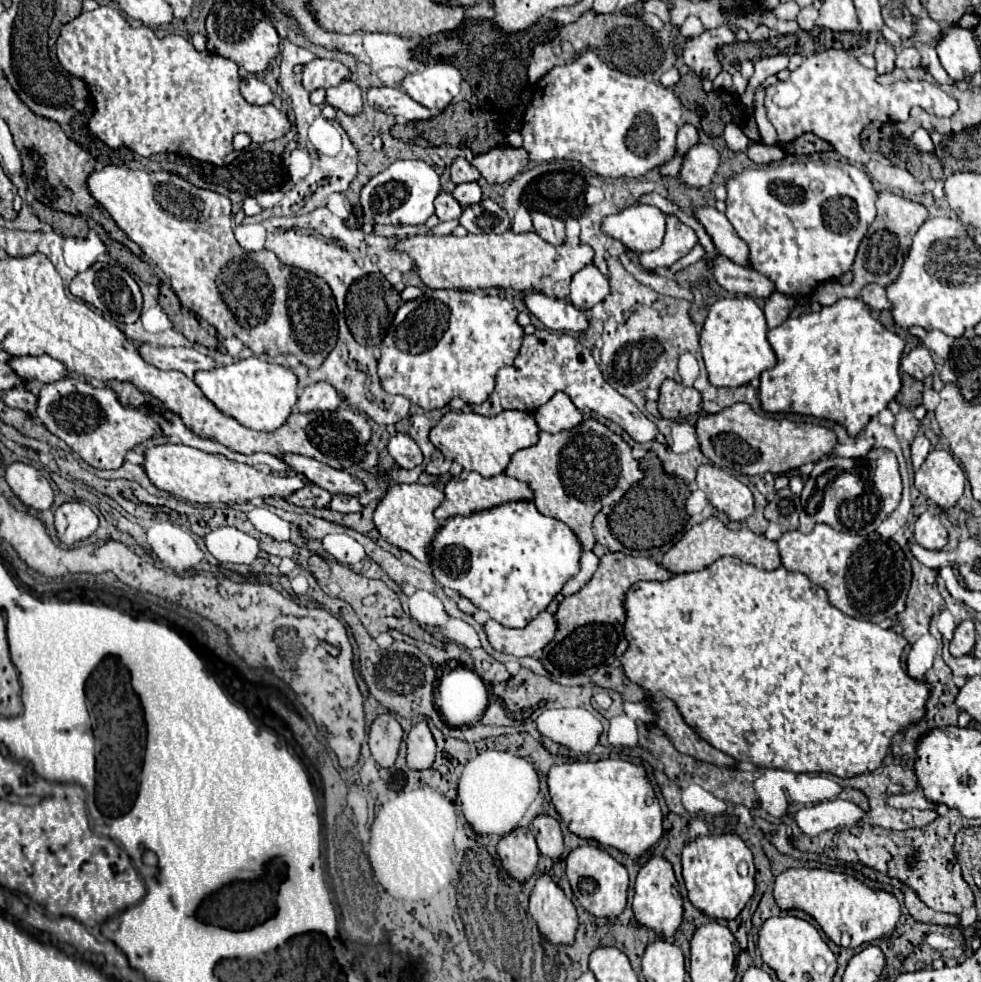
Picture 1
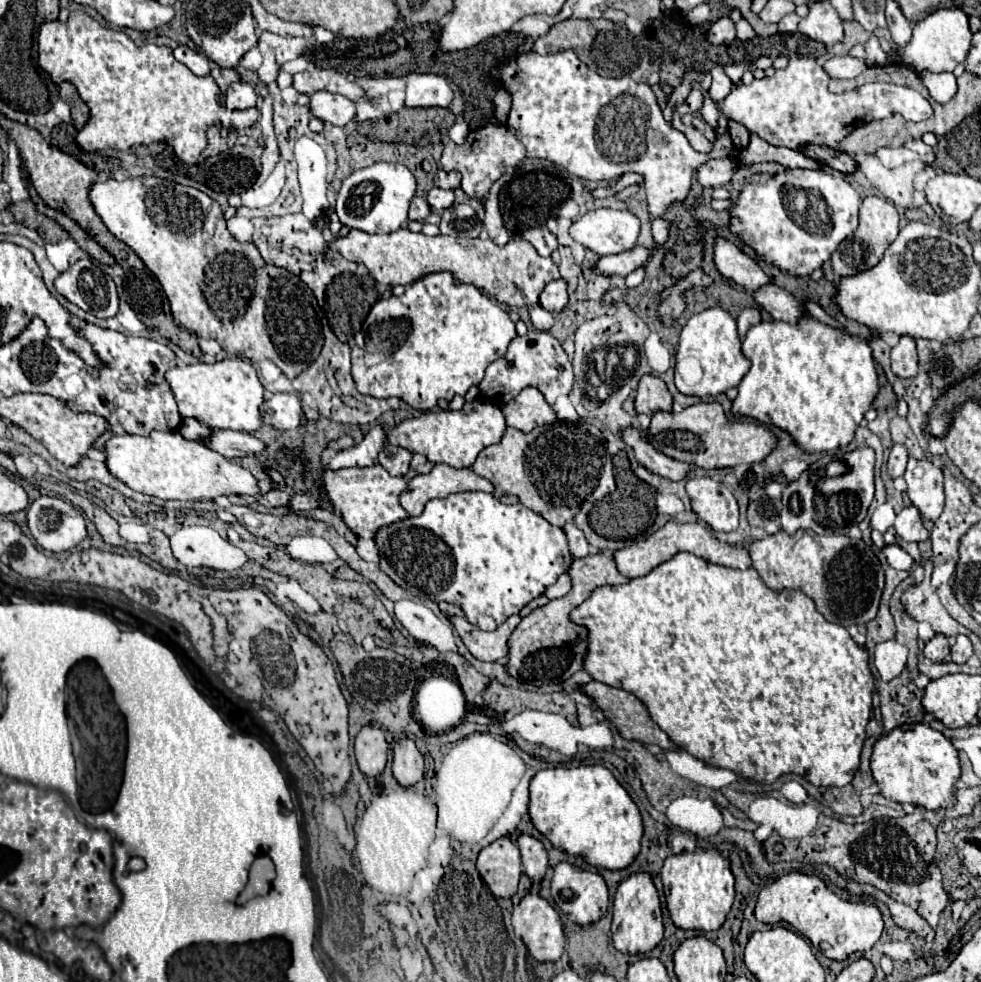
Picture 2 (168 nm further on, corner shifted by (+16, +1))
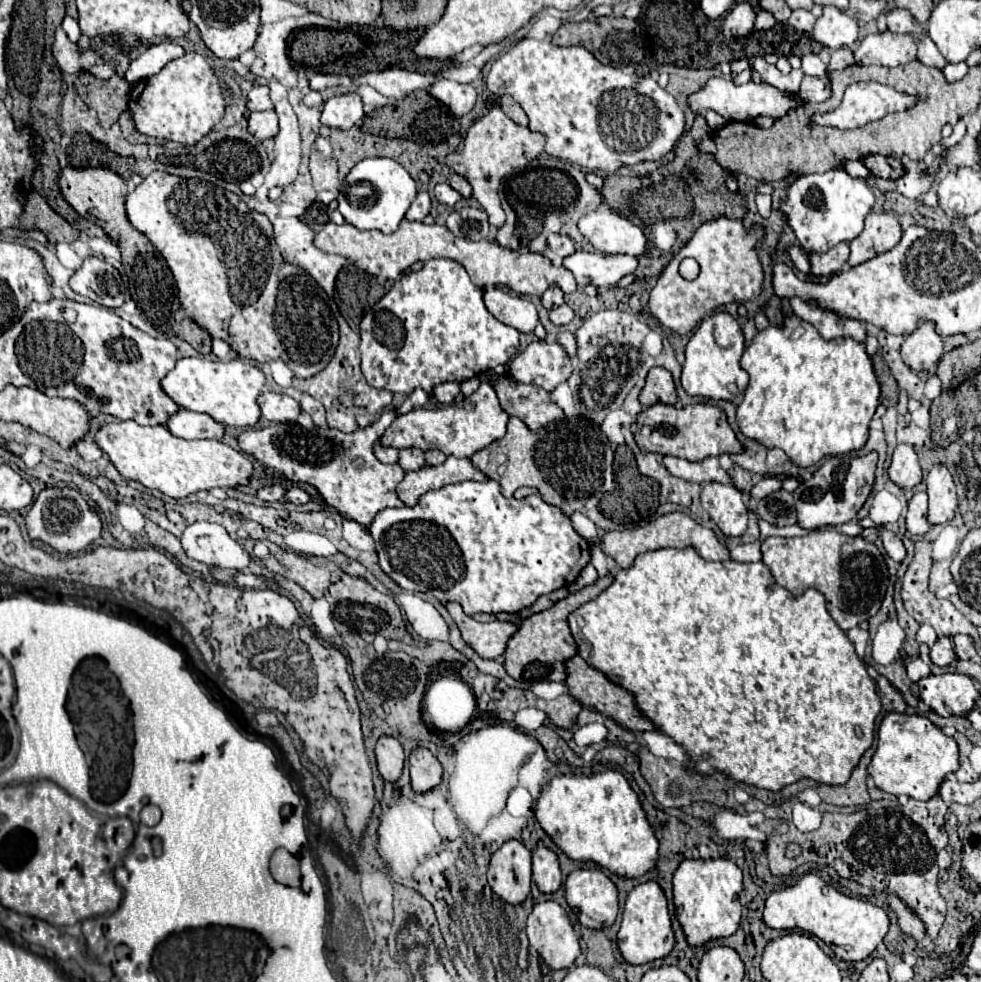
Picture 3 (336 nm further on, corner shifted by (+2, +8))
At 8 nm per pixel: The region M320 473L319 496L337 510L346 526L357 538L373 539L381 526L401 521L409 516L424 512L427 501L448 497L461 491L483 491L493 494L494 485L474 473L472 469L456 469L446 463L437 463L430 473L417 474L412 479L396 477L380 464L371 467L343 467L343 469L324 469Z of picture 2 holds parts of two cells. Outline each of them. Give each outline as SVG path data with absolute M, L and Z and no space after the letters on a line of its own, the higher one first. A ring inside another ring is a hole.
M437 463L430 473L417 474L408 479L406 490L399 497L399 503L408 516L418 516L424 512L427 501L448 497L461 491L493 494L494 485L470 468L456 469L446 463Z
M380 464L371 467L343 467L343 469L324 469L320 473L319 496L337 510L346 526L357 538L373 539L381 526L401 521L408 516L400 506L399 497L407 487L404 477L388 474Z

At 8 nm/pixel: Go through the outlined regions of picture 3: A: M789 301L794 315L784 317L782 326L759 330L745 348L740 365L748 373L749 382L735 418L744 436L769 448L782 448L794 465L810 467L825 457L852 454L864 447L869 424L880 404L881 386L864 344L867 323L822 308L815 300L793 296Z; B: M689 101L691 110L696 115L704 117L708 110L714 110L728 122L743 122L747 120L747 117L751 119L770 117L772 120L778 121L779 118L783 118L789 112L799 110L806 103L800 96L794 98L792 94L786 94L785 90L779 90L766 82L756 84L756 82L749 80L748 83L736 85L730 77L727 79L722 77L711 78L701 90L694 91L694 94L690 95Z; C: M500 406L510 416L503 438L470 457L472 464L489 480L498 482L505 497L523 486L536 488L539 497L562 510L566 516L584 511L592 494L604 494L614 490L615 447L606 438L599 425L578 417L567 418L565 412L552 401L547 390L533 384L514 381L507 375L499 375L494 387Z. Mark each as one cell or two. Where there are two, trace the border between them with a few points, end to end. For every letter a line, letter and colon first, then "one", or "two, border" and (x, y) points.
A: two, border (794, 315), (805, 319), (824, 339), (850, 336), (863, 343)
B: one
C: two, border (510, 417), (519, 417), (533, 430), (552, 420), (565, 417)

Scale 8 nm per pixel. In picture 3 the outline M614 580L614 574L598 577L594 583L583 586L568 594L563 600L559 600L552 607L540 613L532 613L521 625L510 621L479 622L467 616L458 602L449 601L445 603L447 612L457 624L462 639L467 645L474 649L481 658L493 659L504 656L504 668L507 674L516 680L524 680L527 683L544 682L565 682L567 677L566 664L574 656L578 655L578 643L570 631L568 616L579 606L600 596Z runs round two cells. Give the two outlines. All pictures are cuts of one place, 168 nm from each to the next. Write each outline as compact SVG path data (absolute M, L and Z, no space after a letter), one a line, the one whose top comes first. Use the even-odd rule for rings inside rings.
M614 574L598 577L594 583L583 586L568 594L563 600L559 600L552 607L540 613L532 613L524 621L521 621L518 632L510 638L504 652L504 668L507 674L516 680L524 680L527 683L565 682L567 677L566 664L574 656L578 655L578 643L570 631L568 616L579 606L600 596L614 580Z
M458 602L445 603L447 612L457 624L462 639L481 658L493 659L504 656L507 643L518 632L519 625L510 621L479 622L467 616Z

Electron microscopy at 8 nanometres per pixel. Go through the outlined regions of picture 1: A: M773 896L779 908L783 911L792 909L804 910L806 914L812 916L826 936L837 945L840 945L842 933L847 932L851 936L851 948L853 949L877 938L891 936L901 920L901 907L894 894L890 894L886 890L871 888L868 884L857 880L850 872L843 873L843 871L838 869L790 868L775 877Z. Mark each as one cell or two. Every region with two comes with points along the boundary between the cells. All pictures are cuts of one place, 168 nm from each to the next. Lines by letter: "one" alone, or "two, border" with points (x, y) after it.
A: one

